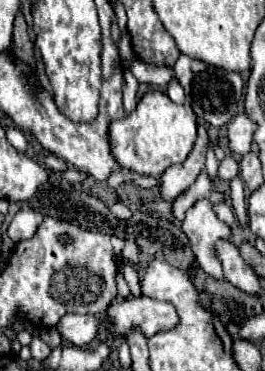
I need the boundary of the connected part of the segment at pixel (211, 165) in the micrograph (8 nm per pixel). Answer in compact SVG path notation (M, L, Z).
M210 140L208 144L208 152L206 152L206 172L208 176L214 180L216 178L216 172L218 172L218 160L214 156L214 140Z

